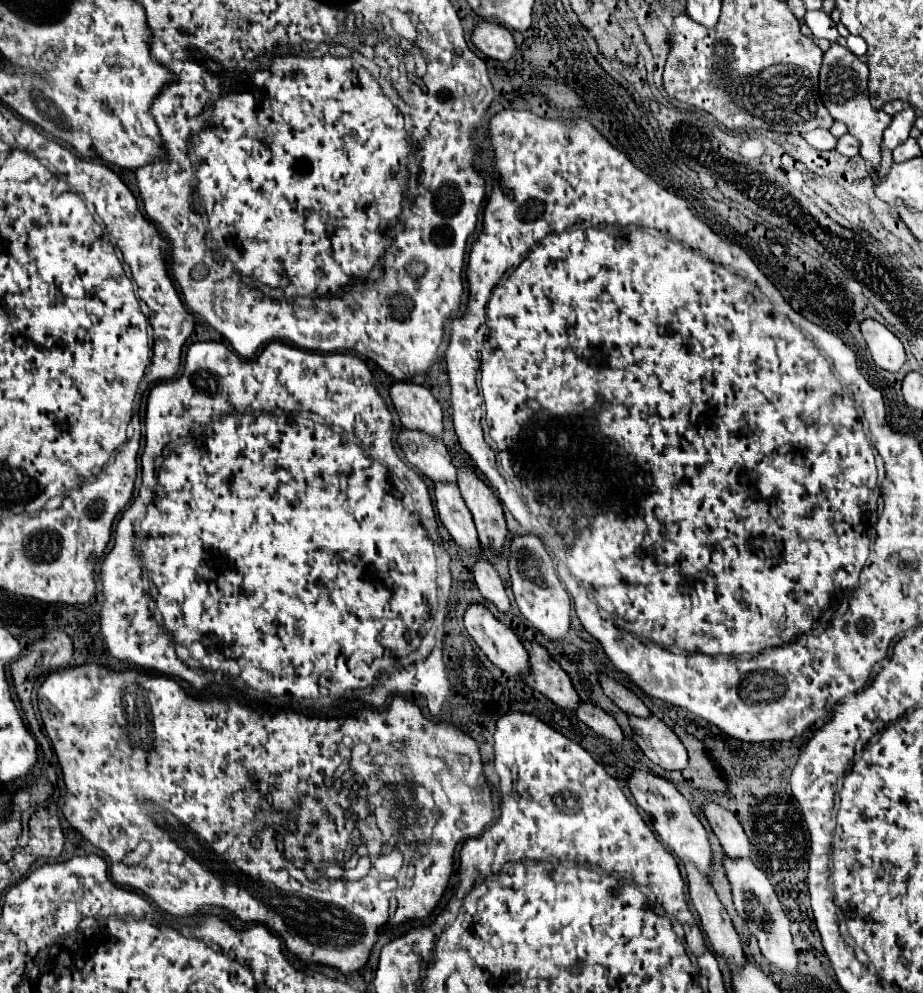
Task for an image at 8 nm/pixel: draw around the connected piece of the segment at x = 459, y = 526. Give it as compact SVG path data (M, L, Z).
M435 484L435 504L439 510L439 518L451 532L453 540L459 546L477 554L479 552L477 530L471 512L465 508L463 496L459 494L459 488L455 484Z

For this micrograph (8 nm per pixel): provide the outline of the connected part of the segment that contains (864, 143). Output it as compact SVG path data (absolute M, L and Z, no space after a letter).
M831 44L831 48L823 54L821 64L821 78L819 78L819 90L823 104L827 104L827 110L831 116L839 122L845 122L849 128L849 134L859 138L861 142L861 156L869 160L873 166L879 166L881 162L881 138L883 130L889 126L891 116L883 110L871 108L871 102L867 100L867 64L857 58L851 50L843 48L841 44Z

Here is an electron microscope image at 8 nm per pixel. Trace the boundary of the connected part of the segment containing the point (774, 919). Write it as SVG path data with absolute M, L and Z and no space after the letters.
M723 856L723 866L727 872L727 880L731 884L735 910L747 920L751 934L759 940L759 948L761 948L763 956L769 960L769 964L773 964L783 974L795 974L799 960L797 960L797 952L793 948L789 920L781 908L781 902L779 902L771 882L749 858L733 860L731 856Z

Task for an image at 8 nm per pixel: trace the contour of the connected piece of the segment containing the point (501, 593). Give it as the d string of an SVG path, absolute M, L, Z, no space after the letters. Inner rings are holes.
M481 556L477 558L477 562L473 564L473 576L475 576L475 584L481 590L481 594L485 598L489 598L501 612L509 612L509 598L505 594L505 586L497 574L497 570L491 566L491 562L483 560Z

